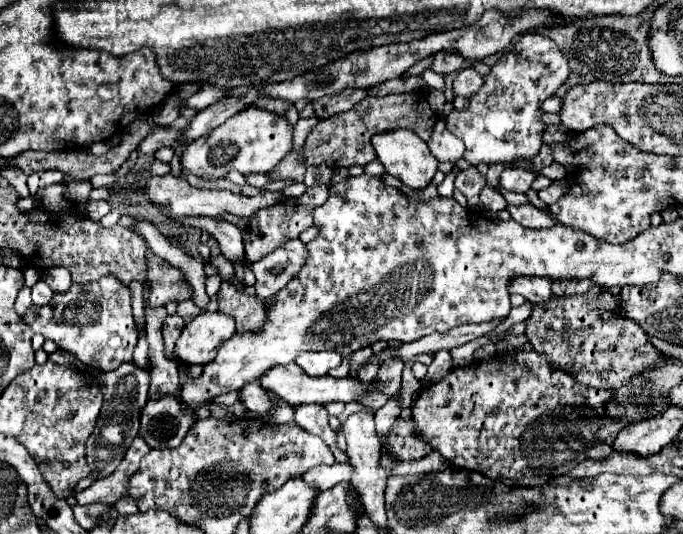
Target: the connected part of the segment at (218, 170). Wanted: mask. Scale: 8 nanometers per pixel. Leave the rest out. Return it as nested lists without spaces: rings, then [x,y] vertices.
[[[246,108],[232,116],[222,126],[214,128],[208,136],[194,140],[192,144],[182,148],[180,164],[182,170],[204,178],[216,180],[224,178],[230,170],[238,170],[242,174],[256,174],[256,172],[270,172],[274,166],[292,150],[292,126],[286,118],[270,114],[262,108]]]

